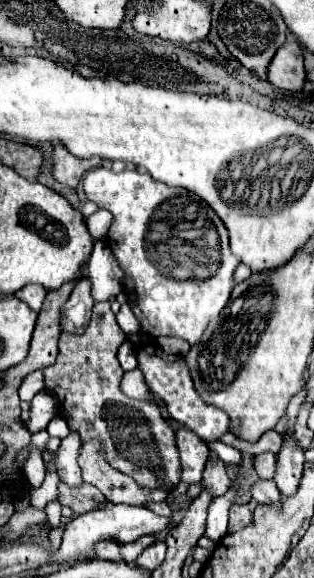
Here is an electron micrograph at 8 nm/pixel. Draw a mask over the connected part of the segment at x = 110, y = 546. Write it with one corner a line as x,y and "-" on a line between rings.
114,540
98,542
96,550
98,550
98,556
104,558
104,560
120,560
120,546

